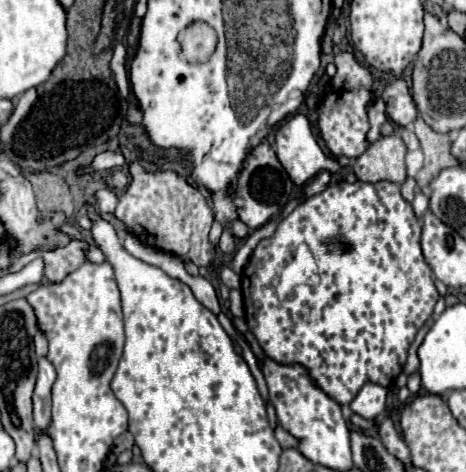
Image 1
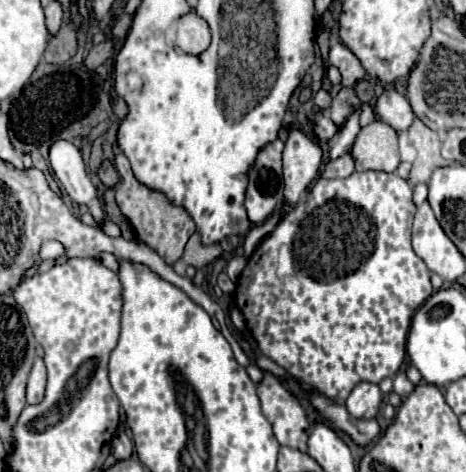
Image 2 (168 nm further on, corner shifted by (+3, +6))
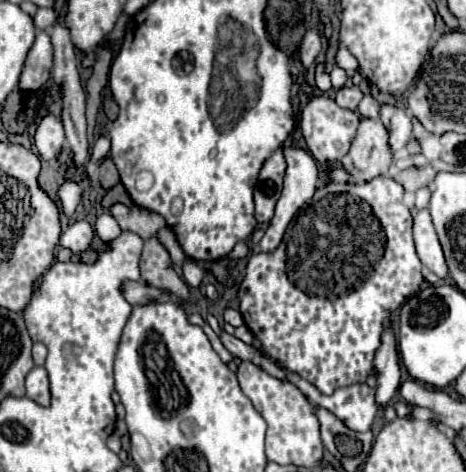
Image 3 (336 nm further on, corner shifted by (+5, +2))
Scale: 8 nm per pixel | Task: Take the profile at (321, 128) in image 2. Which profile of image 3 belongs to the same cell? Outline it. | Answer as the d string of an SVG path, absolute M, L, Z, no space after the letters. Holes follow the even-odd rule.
M317 96L313 98L301 112L301 128L303 128L303 138L307 142L307 148L311 156L321 162L321 164L337 164L349 150L351 140L357 132L361 116L357 112L349 112L345 108L339 108L335 100L329 96Z

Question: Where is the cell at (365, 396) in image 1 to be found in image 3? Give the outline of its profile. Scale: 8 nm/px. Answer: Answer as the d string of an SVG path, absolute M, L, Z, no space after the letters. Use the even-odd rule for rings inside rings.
M287 372L287 378L291 382L295 382L297 388L303 394L307 394L315 404L327 408L339 420L343 420L345 426L349 426L351 430L365 432L371 428L379 406L375 402L375 390L369 388L367 384L351 384L347 388L335 390L335 394L331 394L331 396L323 396L315 390L315 386L305 382L297 374Z

